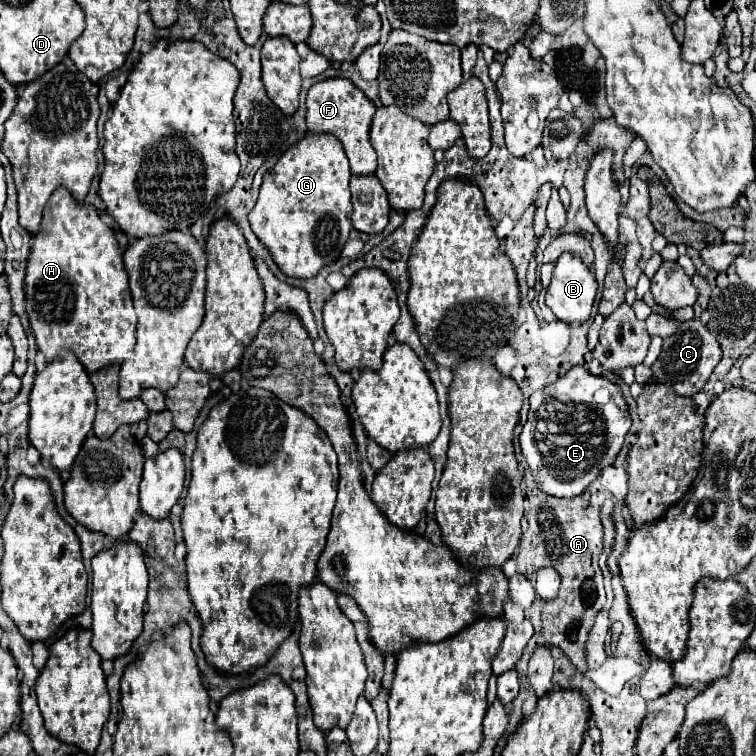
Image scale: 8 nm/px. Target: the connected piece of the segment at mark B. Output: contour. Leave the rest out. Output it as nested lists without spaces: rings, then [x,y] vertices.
[[[562,253],[556,261],[554,273],[552,273],[552,281],[548,285],[548,293],[546,293],[546,305],[552,309],[552,313],[564,321],[564,323],[584,323],[590,317],[592,305],[594,305],[594,297],[596,297],[596,289],[598,283],[594,279],[594,271],[590,267],[584,265],[584,261],[574,255],[574,253]]]

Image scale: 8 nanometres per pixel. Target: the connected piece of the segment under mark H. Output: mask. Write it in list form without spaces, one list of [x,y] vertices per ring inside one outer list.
[[[62,187],[56,189],[52,193],[52,197],[48,199],[46,203],[46,209],[44,209],[44,217],[42,217],[42,231],[34,235],[34,247],[32,247],[32,253],[30,253],[30,259],[28,259],[28,267],[26,267],[26,285],[24,285],[24,291],[26,291],[26,311],[28,311],[28,317],[30,317],[30,327],[36,335],[36,343],[38,343],[38,349],[44,353],[46,361],[54,361],[54,357],[62,351],[62,349],[70,349],[78,361],[86,367],[88,373],[94,373],[94,371],[100,371],[108,365],[114,365],[114,363],[124,363],[128,359],[128,355],[134,351],[134,345],[136,345],[136,313],[134,313],[134,307],[132,307],[132,295],[130,295],[130,289],[128,289],[128,275],[124,271],[124,263],[122,263],[122,251],[120,251],[120,245],[114,237],[114,231],[100,219],[98,211],[90,205],[80,205],[74,201],[74,197],[64,191]]]

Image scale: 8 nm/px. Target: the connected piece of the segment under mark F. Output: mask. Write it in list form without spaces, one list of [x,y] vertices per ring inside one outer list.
[[[326,79],[310,87],[306,97],[306,107],[308,107],[308,113],[306,113],[308,131],[334,135],[342,143],[350,159],[352,175],[374,175],[378,163],[368,137],[368,129],[376,111],[374,103],[370,103],[366,95],[358,91],[350,79]]]

